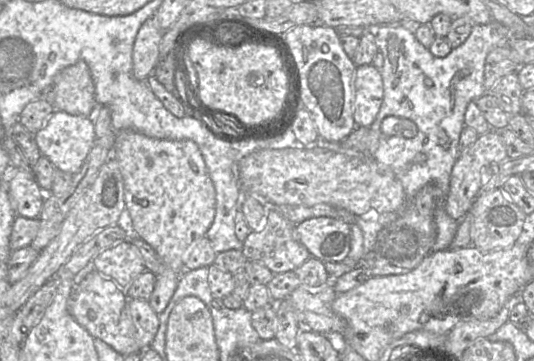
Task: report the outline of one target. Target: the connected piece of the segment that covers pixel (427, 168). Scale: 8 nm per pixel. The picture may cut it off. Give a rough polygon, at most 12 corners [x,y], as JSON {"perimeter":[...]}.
{"perimeter":[[410,24],[374,30],[384,96],[366,154],[407,204],[444,201],[471,101],[510,29],[473,25],[444,58]]}

